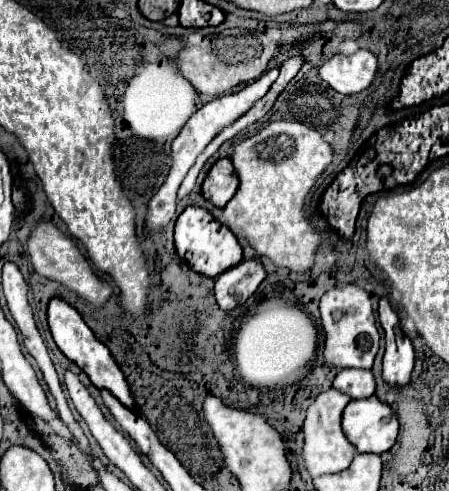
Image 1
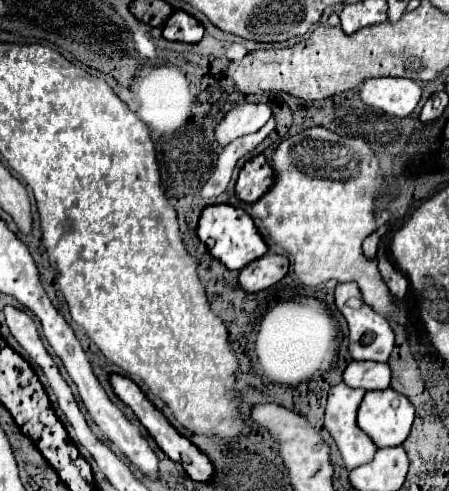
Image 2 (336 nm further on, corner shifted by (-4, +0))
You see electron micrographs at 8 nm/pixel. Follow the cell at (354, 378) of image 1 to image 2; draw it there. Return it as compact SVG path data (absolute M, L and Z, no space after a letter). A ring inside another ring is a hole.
M350 362L344 370L344 384L350 388L384 390L390 386L390 368L380 362Z

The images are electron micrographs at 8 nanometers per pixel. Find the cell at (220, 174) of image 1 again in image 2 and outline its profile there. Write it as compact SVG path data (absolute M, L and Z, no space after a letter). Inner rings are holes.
M258 154L242 166L240 176L236 180L236 196L242 202L252 204L272 186L272 180L274 180L274 172L270 164L266 162L264 154Z

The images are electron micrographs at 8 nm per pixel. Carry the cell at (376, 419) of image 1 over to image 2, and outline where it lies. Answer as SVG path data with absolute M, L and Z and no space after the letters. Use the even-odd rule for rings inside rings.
M392 388L366 392L358 408L358 426L378 448L400 446L412 428L414 406Z

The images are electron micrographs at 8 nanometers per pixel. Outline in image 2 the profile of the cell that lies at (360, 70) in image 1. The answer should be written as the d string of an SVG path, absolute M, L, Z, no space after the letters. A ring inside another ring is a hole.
M380 76L364 80L364 84L358 90L358 96L364 104L370 104L372 108L404 118L416 108L422 96L422 88L408 78Z

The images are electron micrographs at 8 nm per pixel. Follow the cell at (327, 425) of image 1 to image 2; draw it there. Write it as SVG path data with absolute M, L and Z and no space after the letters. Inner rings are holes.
M344 382L332 386L330 392L328 392L328 406L326 406L326 416L324 416L324 426L326 426L326 430L332 434L336 446L338 446L338 450L340 450L340 456L342 456L342 460L344 460L346 470L354 470L356 466L366 464L368 460L374 458L374 452L378 450L376 444L356 426L356 410L358 410L364 394L366 394L364 390L350 388L350 386L346 386Z

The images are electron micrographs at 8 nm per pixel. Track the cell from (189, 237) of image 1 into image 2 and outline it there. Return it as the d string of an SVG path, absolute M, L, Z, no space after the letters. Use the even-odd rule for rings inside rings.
M214 204L214 206L206 206L200 214L198 226L196 226L196 236L200 242L214 238L216 244L210 250L212 256L216 256L216 260L220 260L228 270L242 270L244 266L248 266L250 262L254 262L256 258L266 254L266 242L262 240L262 236L258 234L258 228L254 226L252 218L242 210L242 208L234 208L230 204Z

